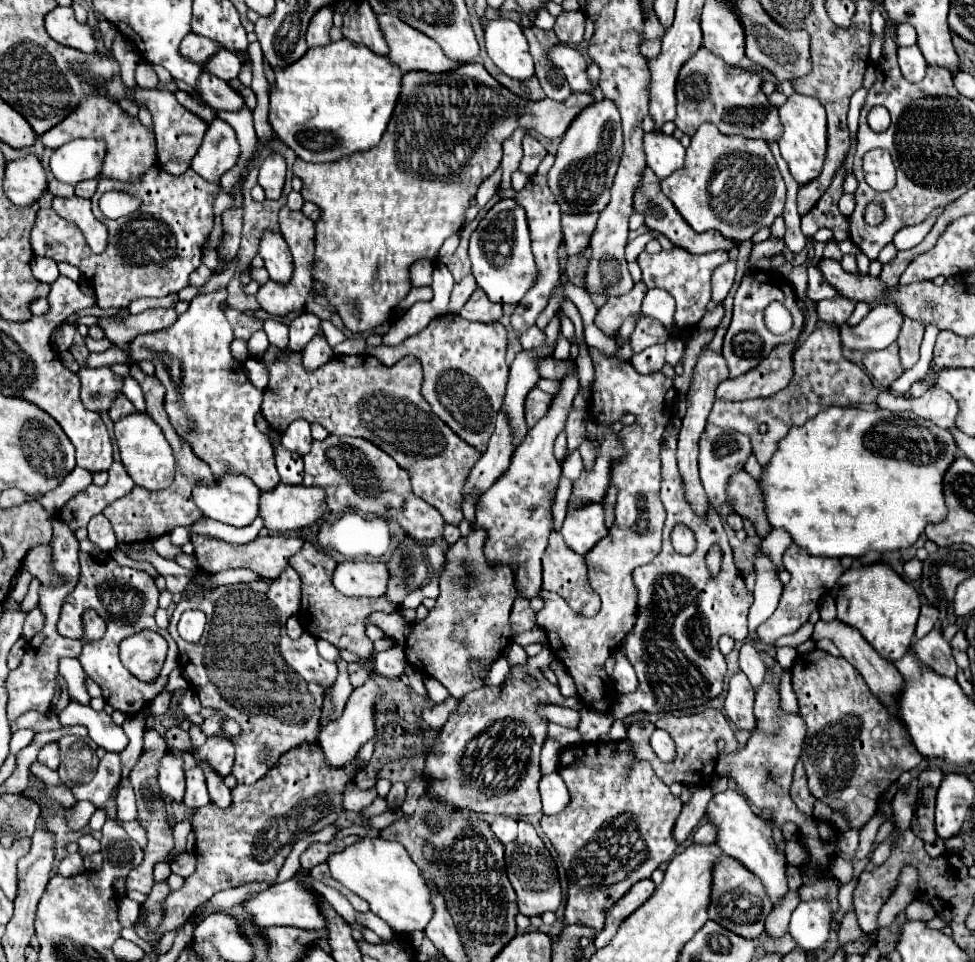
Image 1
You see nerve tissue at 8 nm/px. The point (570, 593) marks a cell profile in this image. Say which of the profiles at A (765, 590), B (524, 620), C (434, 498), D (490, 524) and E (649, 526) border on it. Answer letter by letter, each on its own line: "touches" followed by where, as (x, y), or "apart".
A: apart
B: apart
C: apart
D: touches (540, 560)
E: touches (589, 585)

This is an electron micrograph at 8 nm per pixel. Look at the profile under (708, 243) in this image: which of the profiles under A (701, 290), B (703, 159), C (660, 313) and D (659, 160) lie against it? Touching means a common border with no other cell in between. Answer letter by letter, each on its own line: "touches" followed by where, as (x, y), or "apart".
A: touches (699, 253)
B: touches (689, 224)
C: apart
D: touches (653, 171)

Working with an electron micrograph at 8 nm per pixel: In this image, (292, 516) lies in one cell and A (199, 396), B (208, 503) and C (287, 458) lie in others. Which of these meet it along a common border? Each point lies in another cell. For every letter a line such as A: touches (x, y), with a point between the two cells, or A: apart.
A: touches (270, 489)
B: touches (258, 503)
C: touches (290, 483)

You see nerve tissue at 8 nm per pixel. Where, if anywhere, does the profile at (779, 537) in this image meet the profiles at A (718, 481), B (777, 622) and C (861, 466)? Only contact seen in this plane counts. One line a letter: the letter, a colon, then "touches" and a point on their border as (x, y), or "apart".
A: apart
B: touches (783, 555)
C: touches (786, 533)

